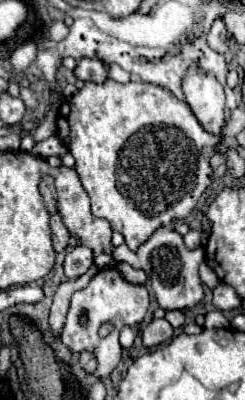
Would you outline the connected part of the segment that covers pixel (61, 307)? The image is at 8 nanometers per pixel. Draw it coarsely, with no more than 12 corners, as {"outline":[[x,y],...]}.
{"outline":[[59,284],[51,316],[53,332],[61,332],[69,298],[83,284]]}

